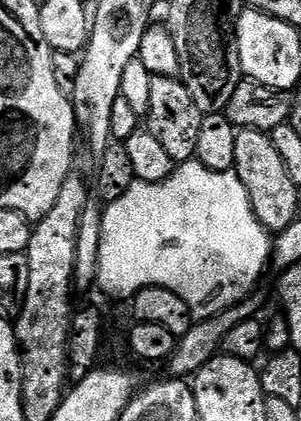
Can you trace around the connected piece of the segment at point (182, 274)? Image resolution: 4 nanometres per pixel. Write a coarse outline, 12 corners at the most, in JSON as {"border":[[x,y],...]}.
{"border":[[193,158],[104,208],[98,288],[248,299],[273,237]]}

